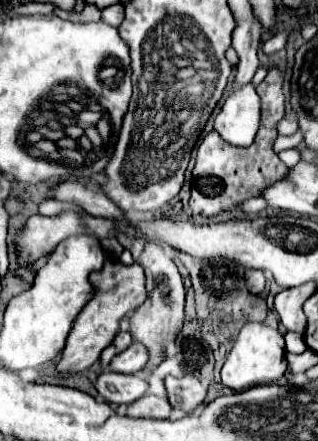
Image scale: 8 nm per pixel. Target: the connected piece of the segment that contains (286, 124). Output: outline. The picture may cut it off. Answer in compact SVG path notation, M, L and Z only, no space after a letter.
M283 117L279 123L277 123L277 133L279 135L293 135L297 131L297 117Z

